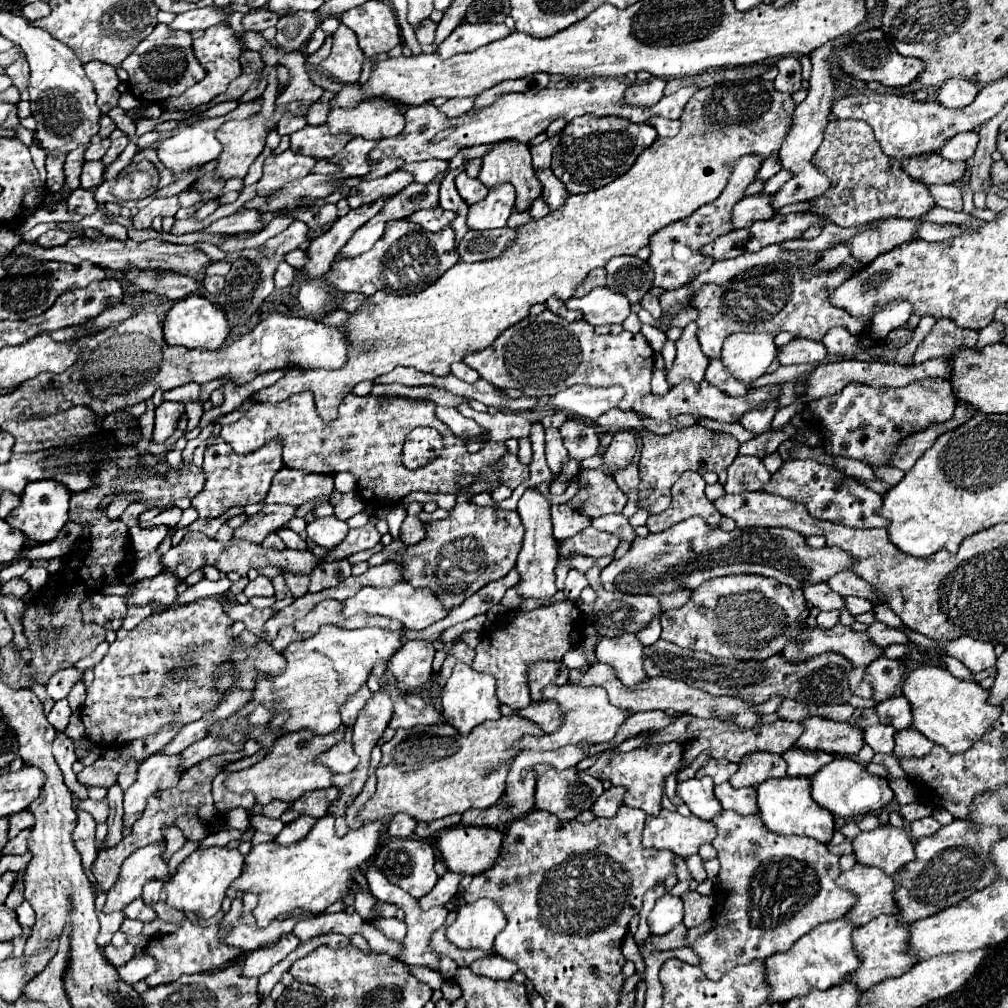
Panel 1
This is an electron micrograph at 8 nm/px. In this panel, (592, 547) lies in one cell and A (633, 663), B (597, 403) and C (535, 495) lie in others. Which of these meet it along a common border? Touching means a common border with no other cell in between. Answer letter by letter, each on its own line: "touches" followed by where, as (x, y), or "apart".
A: apart
B: apart
C: touches (555, 566)

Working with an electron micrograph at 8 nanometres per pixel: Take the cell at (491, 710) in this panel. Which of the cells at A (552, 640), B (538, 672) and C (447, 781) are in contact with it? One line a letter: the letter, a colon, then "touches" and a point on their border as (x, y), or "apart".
A: touches (493, 677)
B: apart
C: touches (474, 727)

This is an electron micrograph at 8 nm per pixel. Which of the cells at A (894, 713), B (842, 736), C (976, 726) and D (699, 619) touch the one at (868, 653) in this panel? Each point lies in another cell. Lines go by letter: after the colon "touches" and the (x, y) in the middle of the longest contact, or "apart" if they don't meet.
A: apart
B: apart
C: apart
D: touches (793, 640)

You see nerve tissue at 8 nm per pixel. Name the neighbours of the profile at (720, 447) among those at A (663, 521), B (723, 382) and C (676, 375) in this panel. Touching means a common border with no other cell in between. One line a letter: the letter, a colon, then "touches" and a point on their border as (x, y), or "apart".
A: touches (671, 489)
B: apart
C: apart

